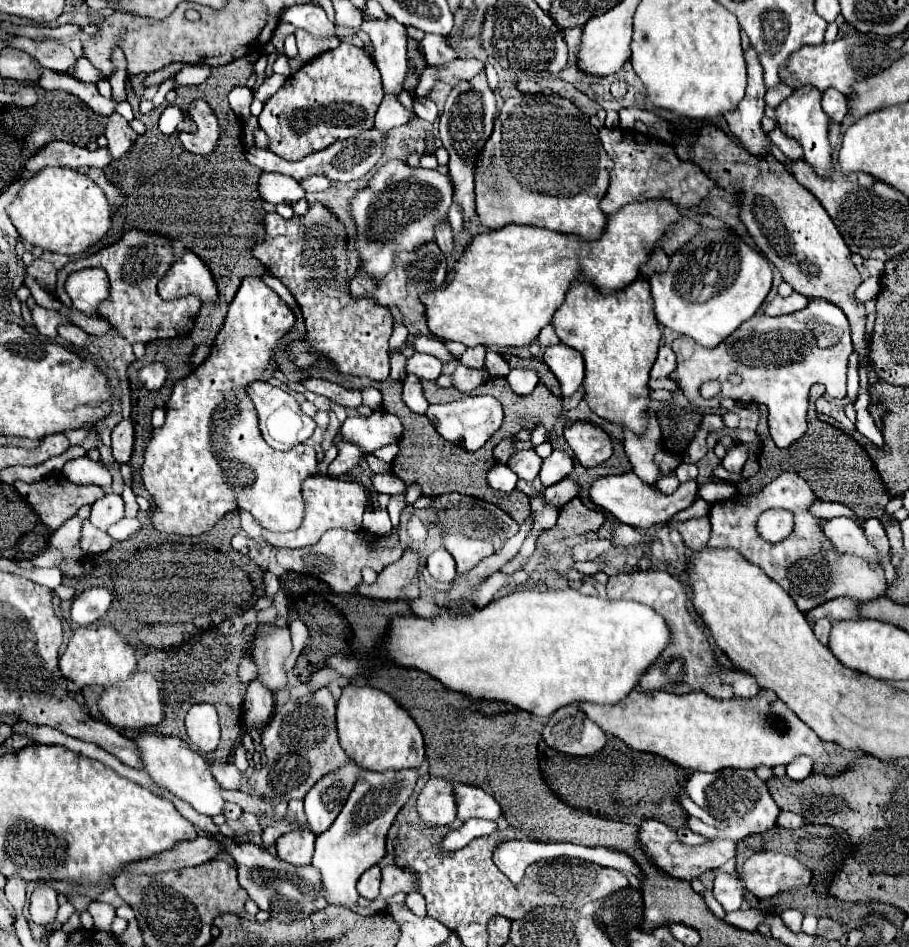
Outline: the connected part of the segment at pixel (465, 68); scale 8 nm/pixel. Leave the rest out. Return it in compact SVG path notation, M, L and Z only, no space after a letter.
M454 59L454 61L438 67L438 81L454 87L456 83L468 81L470 77L478 75L482 69L484 69L484 65L478 59Z

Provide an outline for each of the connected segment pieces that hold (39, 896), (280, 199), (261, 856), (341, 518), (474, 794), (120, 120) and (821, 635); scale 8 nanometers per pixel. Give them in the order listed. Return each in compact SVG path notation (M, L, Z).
M40 883L34 889L34 893L30 897L30 917L34 923L48 925L56 919L56 909L58 909L56 895L58 893L46 883Z
M262 173L258 179L260 197L272 205L278 203L296 203L306 195L306 191L298 185L296 179L280 175L280 173Z
M164 791L162 793L166 799L170 799L176 805L176 811L186 817L192 825L200 827L206 833L212 833L214 839L222 841L222 845L226 847L226 851L232 855L232 859L236 861L238 867L238 881L240 885L246 889L248 897L262 909L268 911L272 919L276 921L284 921L284 923L292 923L296 919L306 919L316 911L322 911L328 907L328 901L324 899L324 887L322 887L322 879L320 873L314 865L306 865L306 867L296 867L296 865L288 865L286 861L272 857L266 849L254 845L254 843L236 843L234 839L226 837L220 833L220 827L212 821L212 817L198 813L196 809L192 809L188 803L184 803L182 799L178 799L176 795Z
M312 475L304 481L302 495L305 501L304 519L302 525L296 531L288 533L272 533L264 529L264 539L268 539L274 547L310 547L314 545L324 531L328 529L360 529L362 527L362 515L368 507L368 493L362 485L356 481L342 481L342 479L330 479L328 475Z
M452 783L452 789L454 789L454 799L456 799L456 817L460 821L466 821L472 817L496 821L502 815L502 809L494 801L494 797L484 793L480 787Z
M118 113L110 115L104 135L106 135L106 139L108 139L108 149L110 149L110 153L112 153L114 159L122 157L122 155L130 149L130 145L134 145L134 139L138 137L138 135L130 129L128 121L126 121L124 117L120 117Z
M822 619L822 621L818 621L818 623L814 625L814 633L816 633L816 637L818 637L818 641L820 641L822 645L828 645L830 627L832 627L832 623L826 621L826 619Z

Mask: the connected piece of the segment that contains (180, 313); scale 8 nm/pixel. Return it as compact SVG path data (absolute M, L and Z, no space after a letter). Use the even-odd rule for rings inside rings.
M126 229L116 243L92 253L90 257L66 263L58 271L56 297L64 305L72 305L68 293L64 291L66 277L72 271L80 271L86 267L102 267L106 269L110 277L110 295L106 301L98 305L98 315L106 319L112 325L112 329L116 329L130 345L188 335L202 307L200 299L196 295L194 297L186 295L186 297L178 297L172 301L164 301L156 289L158 281L166 275L166 269L172 267L174 263L172 259L174 259L174 251L172 251L172 241L168 237L160 233L142 231L142 229Z

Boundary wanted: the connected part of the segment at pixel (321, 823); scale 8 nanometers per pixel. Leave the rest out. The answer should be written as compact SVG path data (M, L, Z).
M348 761L342 769L322 777L322 781L318 781L304 797L304 811L308 815L308 827L312 833L320 835L334 823L346 797L350 795L354 781L358 779L358 771L358 765Z

